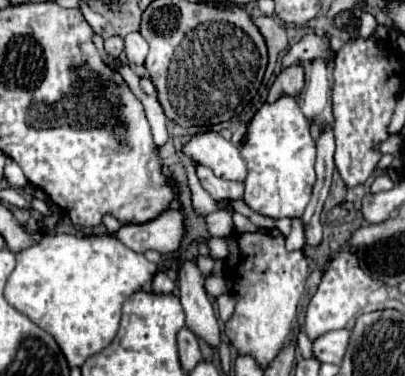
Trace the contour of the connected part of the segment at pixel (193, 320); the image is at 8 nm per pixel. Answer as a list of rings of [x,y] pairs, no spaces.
[[[185,262],[179,274],[179,298],[185,310],[187,328],[211,348],[221,344],[221,328],[213,304],[203,288],[203,274],[193,262]]]

